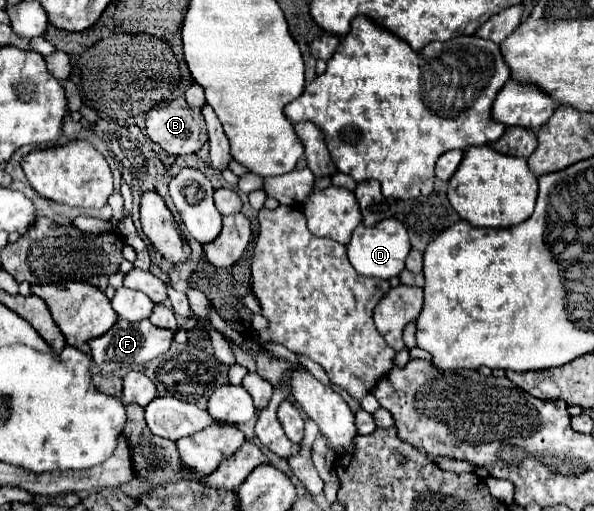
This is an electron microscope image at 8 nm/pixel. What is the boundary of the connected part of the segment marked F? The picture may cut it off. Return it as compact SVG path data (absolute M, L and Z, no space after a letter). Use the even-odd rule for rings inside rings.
M119 319L115 323L115 327L107 331L105 337L89 341L91 357L93 357L93 363L97 365L97 369L103 375L107 375L107 373L113 373L127 365L143 365L143 363L155 359L157 355L167 353L171 347L173 335L175 335L175 331L165 331L165 329L153 327L151 321L147 321L147 319L141 323L125 323L125 319Z

